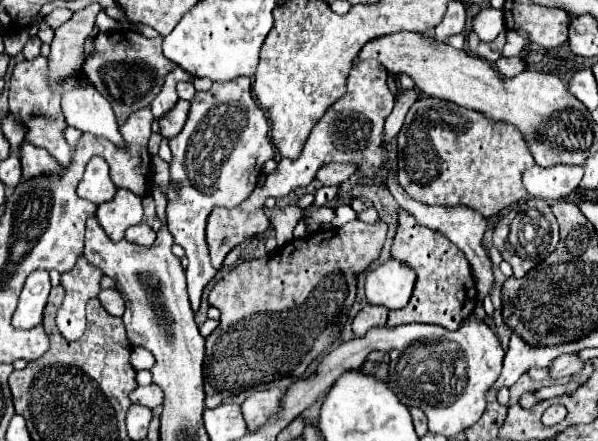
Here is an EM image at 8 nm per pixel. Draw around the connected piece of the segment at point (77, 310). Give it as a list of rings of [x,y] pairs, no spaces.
[[[85,257],[79,259],[79,265],[75,265],[73,271],[61,275],[61,285],[67,295],[59,307],[57,327],[69,341],[75,341],[85,333],[85,305],[91,297],[99,295],[101,277],[103,271],[89,265]]]

